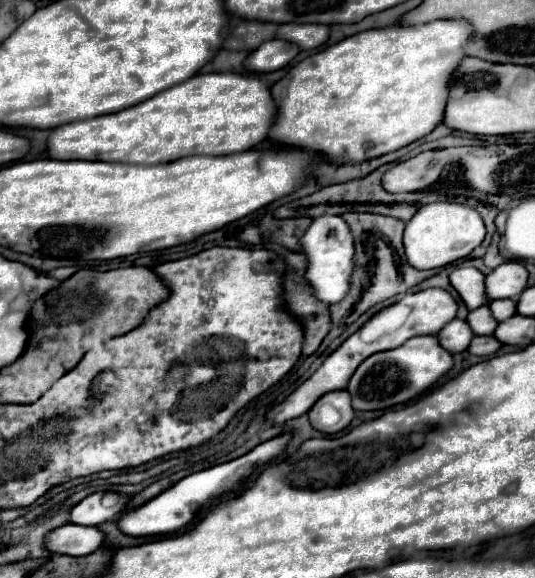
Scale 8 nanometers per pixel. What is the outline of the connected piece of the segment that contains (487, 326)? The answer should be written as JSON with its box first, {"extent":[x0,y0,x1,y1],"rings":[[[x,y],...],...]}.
{"extent":[467,305,497,335],"rings":[[[487,305],[469,311],[467,323],[469,323],[473,335],[493,335],[493,331],[497,327],[497,321],[493,319],[493,315],[491,315]]]}

